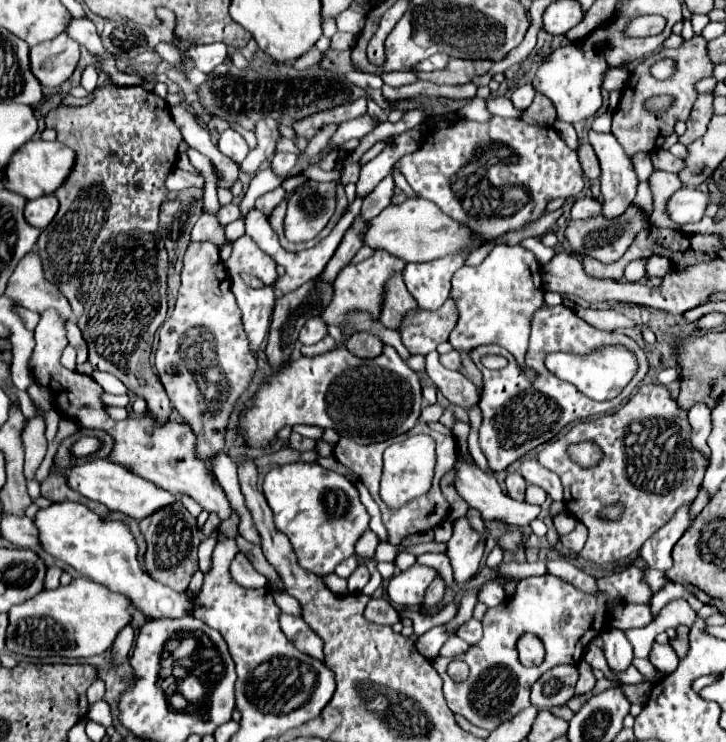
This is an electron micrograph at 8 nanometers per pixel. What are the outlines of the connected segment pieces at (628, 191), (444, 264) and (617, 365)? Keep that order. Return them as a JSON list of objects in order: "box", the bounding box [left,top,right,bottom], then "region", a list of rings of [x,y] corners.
[{"box":[589,129,639,219],"region":[[[591,129],[589,143],[601,163],[601,193],[605,199],[603,217],[617,219],[633,203],[639,185],[631,157],[611,133],[597,133]]]},{"box":[403,255,465,311],"region":[[[449,255],[427,263],[407,263],[403,281],[421,309],[437,311],[449,299],[451,277],[463,261],[465,255]]]},{"box":[545,347,637,401],"region":[[[603,347],[597,353],[591,353],[587,357],[577,357],[571,353],[549,353],[545,357],[545,367],[559,379],[573,383],[581,393],[595,401],[607,401],[617,397],[623,387],[633,379],[637,373],[637,363],[633,353],[629,353],[623,347]]]}]

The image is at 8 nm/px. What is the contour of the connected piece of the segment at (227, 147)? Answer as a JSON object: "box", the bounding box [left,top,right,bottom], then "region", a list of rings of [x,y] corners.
{"box":[217,129,249,163],"region":[[[227,129],[227,131],[221,133],[221,139],[219,139],[217,147],[223,155],[231,157],[235,163],[241,163],[249,153],[249,147],[247,147],[245,139],[241,137],[241,133],[237,133],[233,129]]]}

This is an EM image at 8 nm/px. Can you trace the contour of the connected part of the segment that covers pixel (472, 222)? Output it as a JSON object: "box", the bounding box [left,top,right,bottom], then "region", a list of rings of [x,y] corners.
{"box":[395,115,585,239],"region":[[[497,115],[487,123],[457,119],[449,127],[435,129],[417,151],[401,157],[395,163],[395,169],[405,175],[407,183],[419,197],[433,201],[445,215],[473,227],[485,239],[539,219],[551,199],[577,197],[585,185],[577,151],[569,149],[553,127],[535,127],[523,119],[503,119]]]}

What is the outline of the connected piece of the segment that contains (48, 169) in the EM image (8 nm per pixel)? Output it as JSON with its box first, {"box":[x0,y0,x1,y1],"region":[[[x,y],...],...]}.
{"box":[3,141,73,199],"region":[[[29,141],[23,147],[17,149],[17,153],[11,157],[7,169],[5,169],[5,179],[3,185],[7,191],[19,193],[25,199],[35,199],[41,195],[51,195],[69,175],[73,167],[73,151],[65,147],[59,141],[47,143],[47,141]]]}

